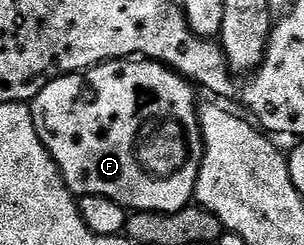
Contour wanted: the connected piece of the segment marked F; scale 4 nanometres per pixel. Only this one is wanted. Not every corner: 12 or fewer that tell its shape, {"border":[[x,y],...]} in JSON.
{"border":[[158,61],[55,77],[30,103],[72,194],[193,204],[192,82]]}

